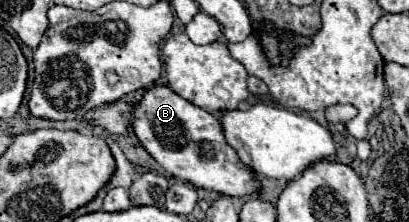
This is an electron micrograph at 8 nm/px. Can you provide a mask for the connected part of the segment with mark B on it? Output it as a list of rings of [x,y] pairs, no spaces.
[[[168,85],[146,87],[142,99],[136,103],[136,113],[132,115],[132,129],[140,145],[170,175],[184,179],[196,187],[236,197],[250,195],[258,189],[254,173],[238,161],[236,151],[226,143],[218,117],[182,99]]]

